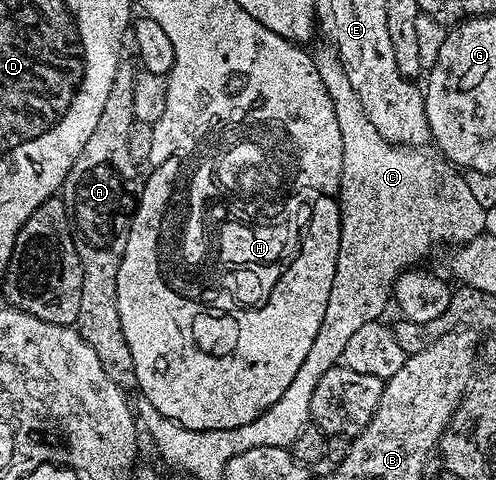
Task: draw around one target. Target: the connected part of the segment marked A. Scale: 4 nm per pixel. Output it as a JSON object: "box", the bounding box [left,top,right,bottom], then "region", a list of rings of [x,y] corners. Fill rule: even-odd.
{"box":[61,62,141,390],"region":[[[121,62],[117,66],[113,87],[109,90],[97,127],[93,129],[93,134],[89,134],[85,146],[81,146],[81,154],[77,154],[77,162],[73,162],[61,189],[83,275],[81,310],[75,324],[81,338],[93,346],[93,354],[97,354],[106,376],[124,390],[139,387],[137,370],[133,370],[133,354],[129,354],[129,342],[125,342],[121,318],[117,314],[117,270],[121,270],[121,258],[125,254],[131,217],[135,215],[137,193],[141,188],[140,169],[130,160],[128,151],[129,126],[136,120],[133,114],[133,86],[137,68],[132,64]]]}

